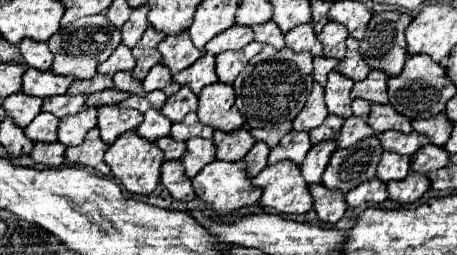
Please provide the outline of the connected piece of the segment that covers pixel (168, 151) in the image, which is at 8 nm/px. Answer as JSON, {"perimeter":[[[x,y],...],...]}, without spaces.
{"perimeter":[[[160,137],[154,141],[162,151],[164,151],[164,159],[170,161],[170,159],[180,159],[186,151],[186,143],[184,141],[176,141],[172,137]]]}

